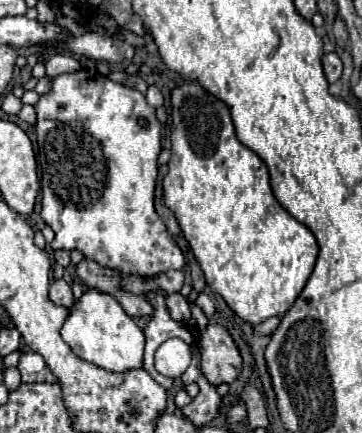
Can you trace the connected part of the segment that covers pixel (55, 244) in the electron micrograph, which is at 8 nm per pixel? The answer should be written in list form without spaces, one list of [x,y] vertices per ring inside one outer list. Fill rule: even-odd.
[[[81,68],[71,74],[61,74],[51,78],[51,90],[49,94],[43,94],[39,102],[35,104],[37,112],[37,144],[39,144],[39,164],[41,164],[41,196],[43,196],[43,210],[41,218],[45,220],[47,226],[53,228],[55,240],[51,242],[51,248],[55,250],[81,250],[87,258],[95,260],[97,264],[103,264],[107,268],[119,270],[121,274],[141,274],[141,276],[153,276],[165,270],[181,270],[185,264],[185,256],[179,250],[179,246],[173,242],[171,234],[167,234],[167,228],[163,220],[157,216],[155,206],[153,206],[153,190],[155,190],[155,180],[157,180],[157,156],[161,152],[161,126],[155,118],[155,110],[147,104],[145,96],[139,90],[121,86],[107,76],[101,76],[97,70],[87,70]],[[139,120],[145,120],[147,126],[141,126]]]

